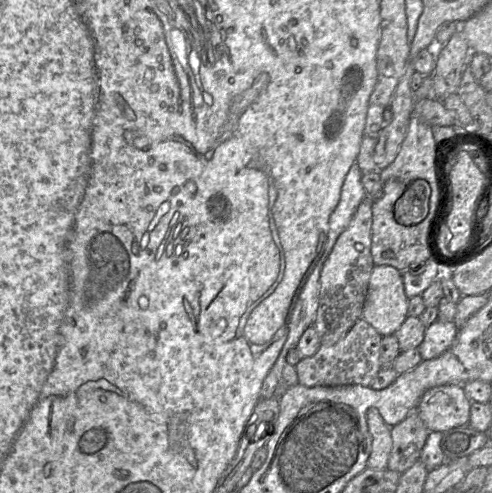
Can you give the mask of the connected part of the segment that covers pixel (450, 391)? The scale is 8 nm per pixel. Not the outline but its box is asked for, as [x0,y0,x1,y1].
[415,385,471,432]

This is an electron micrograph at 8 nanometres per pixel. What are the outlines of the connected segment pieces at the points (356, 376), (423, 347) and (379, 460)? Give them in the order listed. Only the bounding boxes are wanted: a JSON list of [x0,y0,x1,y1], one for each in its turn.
[[295,317,381,387],[417,320,458,360],[367,408,392,469]]

